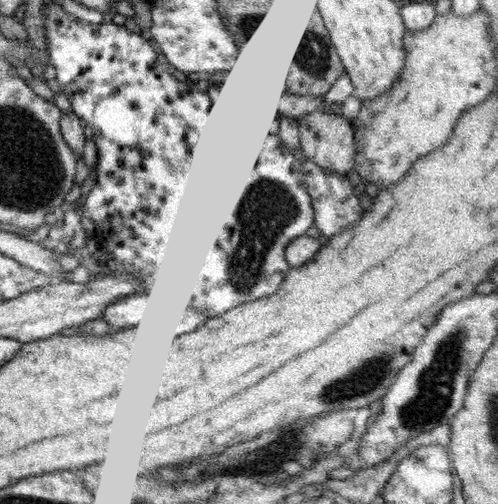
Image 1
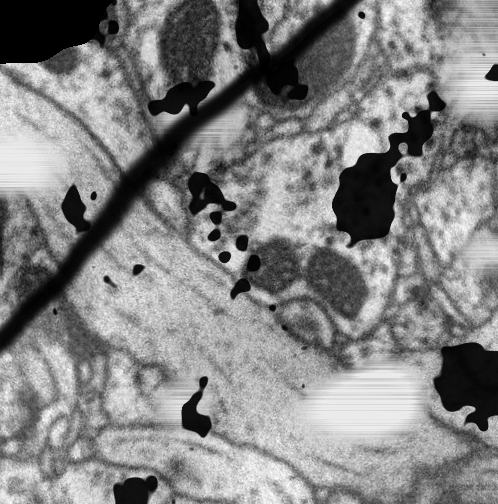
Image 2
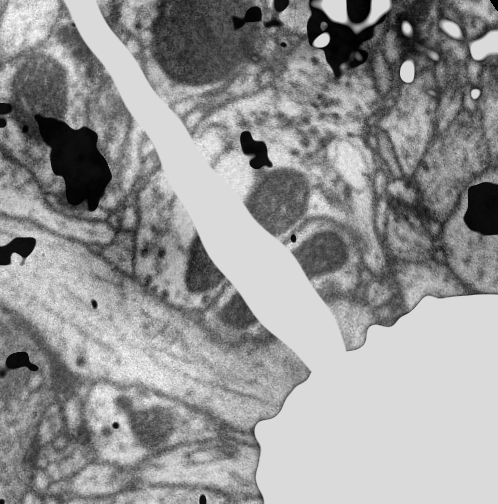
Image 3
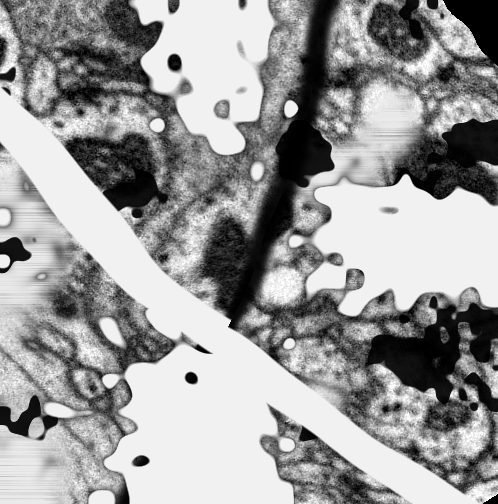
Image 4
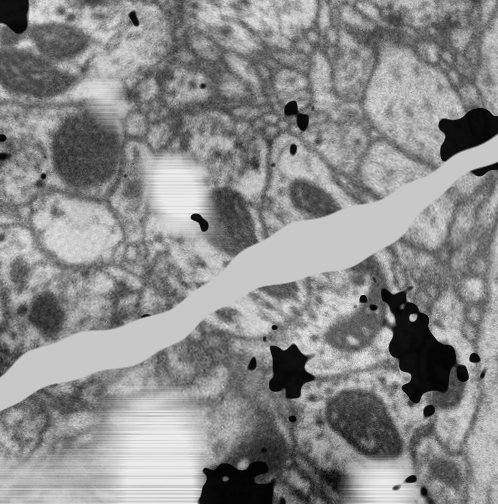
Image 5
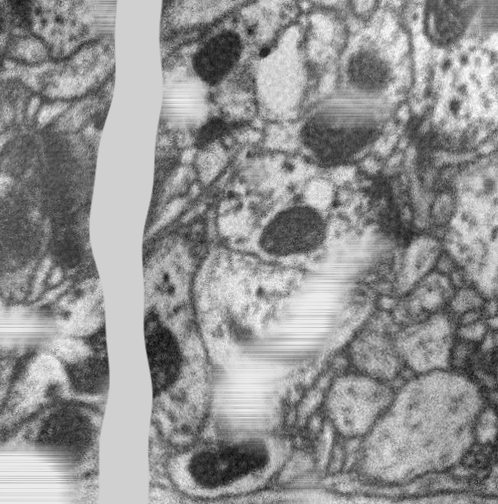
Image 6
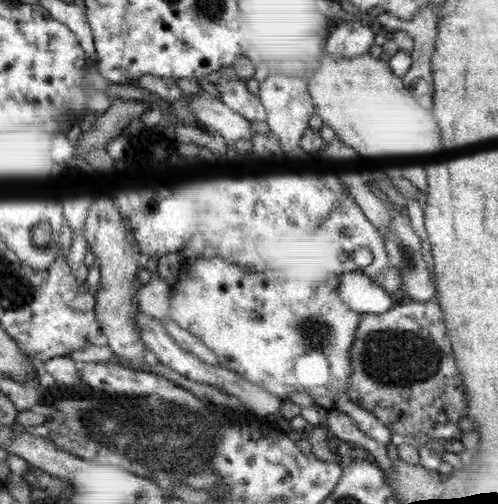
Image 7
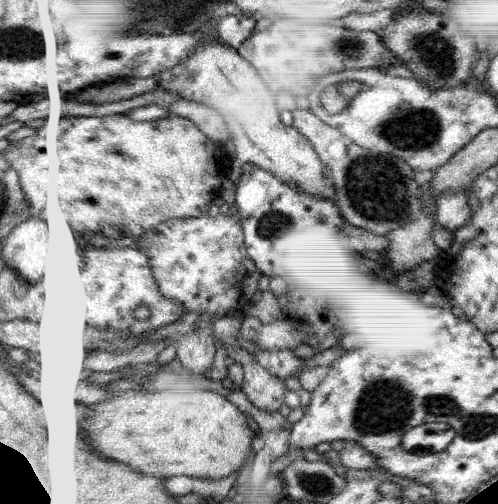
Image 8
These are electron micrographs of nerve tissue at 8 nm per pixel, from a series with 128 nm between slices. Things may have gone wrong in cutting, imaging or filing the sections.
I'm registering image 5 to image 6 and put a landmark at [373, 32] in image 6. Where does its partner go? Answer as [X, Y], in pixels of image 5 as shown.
[49, 149]

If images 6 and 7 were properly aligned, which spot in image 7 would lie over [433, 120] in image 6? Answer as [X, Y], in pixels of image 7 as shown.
[66, 92]

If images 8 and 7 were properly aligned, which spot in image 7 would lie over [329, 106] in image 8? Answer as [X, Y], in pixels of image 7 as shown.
[46, 231]

